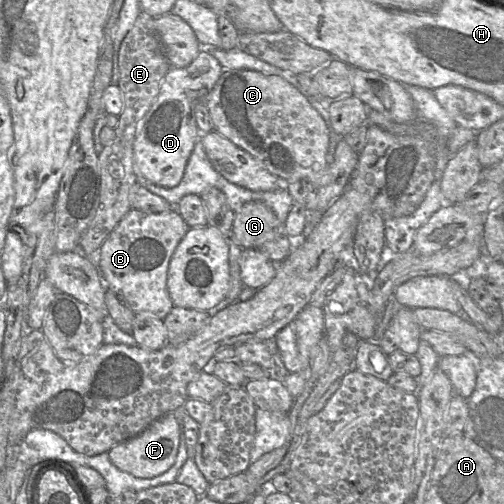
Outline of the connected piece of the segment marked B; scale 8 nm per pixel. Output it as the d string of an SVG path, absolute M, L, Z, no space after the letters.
M131 208L102 243L96 256L96 265L106 287L116 293L134 313L146 312L163 320L173 307L167 290L169 262L189 228L176 208L157 214Z

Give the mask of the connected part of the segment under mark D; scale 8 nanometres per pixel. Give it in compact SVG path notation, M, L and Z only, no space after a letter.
M206 50L199 51L188 66L171 67L168 70L158 96L139 122L134 139L133 153L138 181L147 181L164 188L173 188L180 183L194 145L201 134L196 125L195 107L199 102L206 102L208 93L222 71L219 61Z

